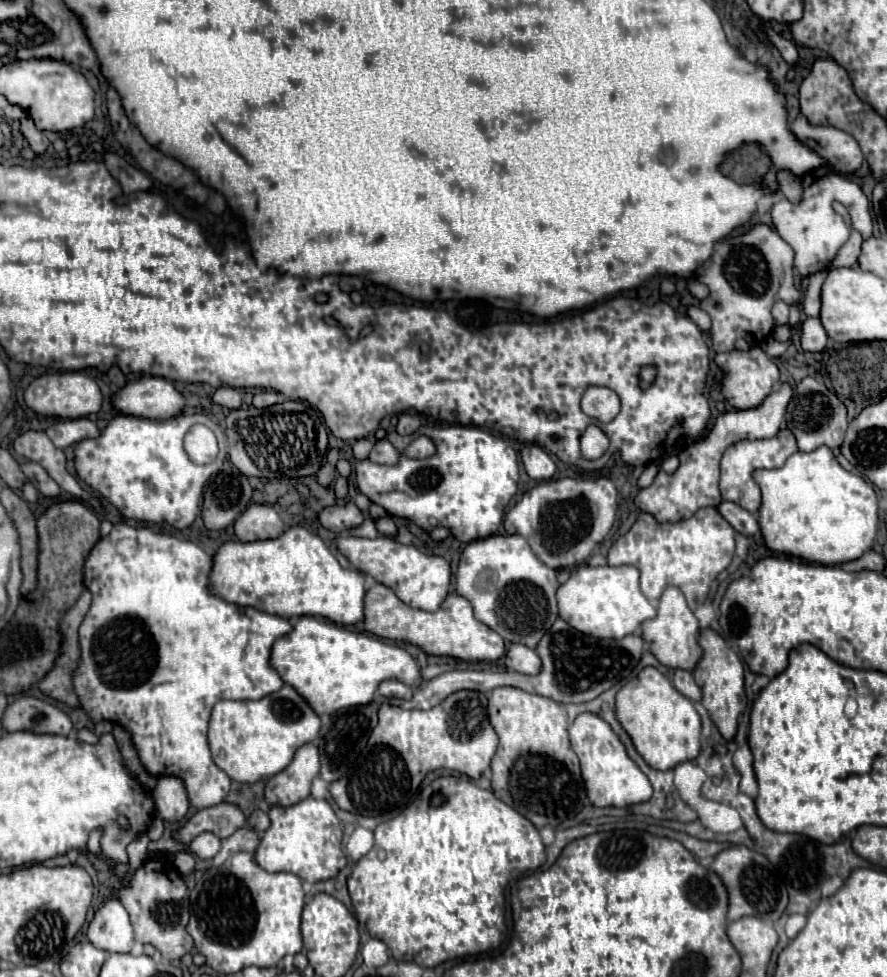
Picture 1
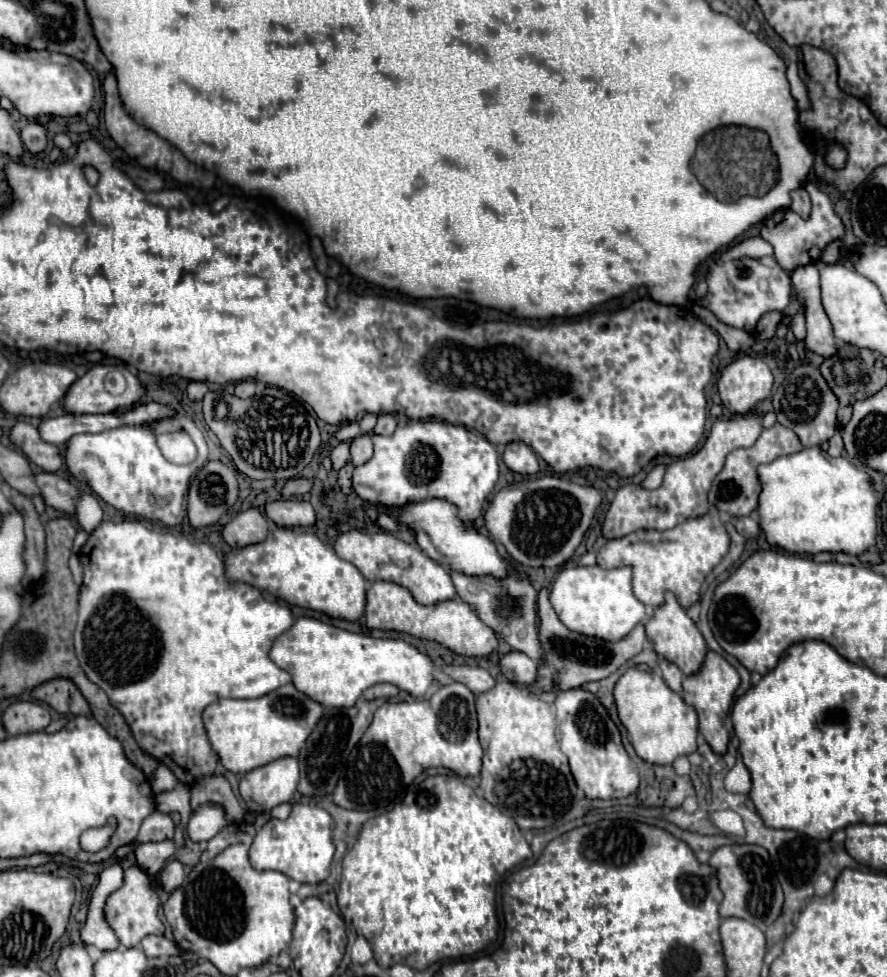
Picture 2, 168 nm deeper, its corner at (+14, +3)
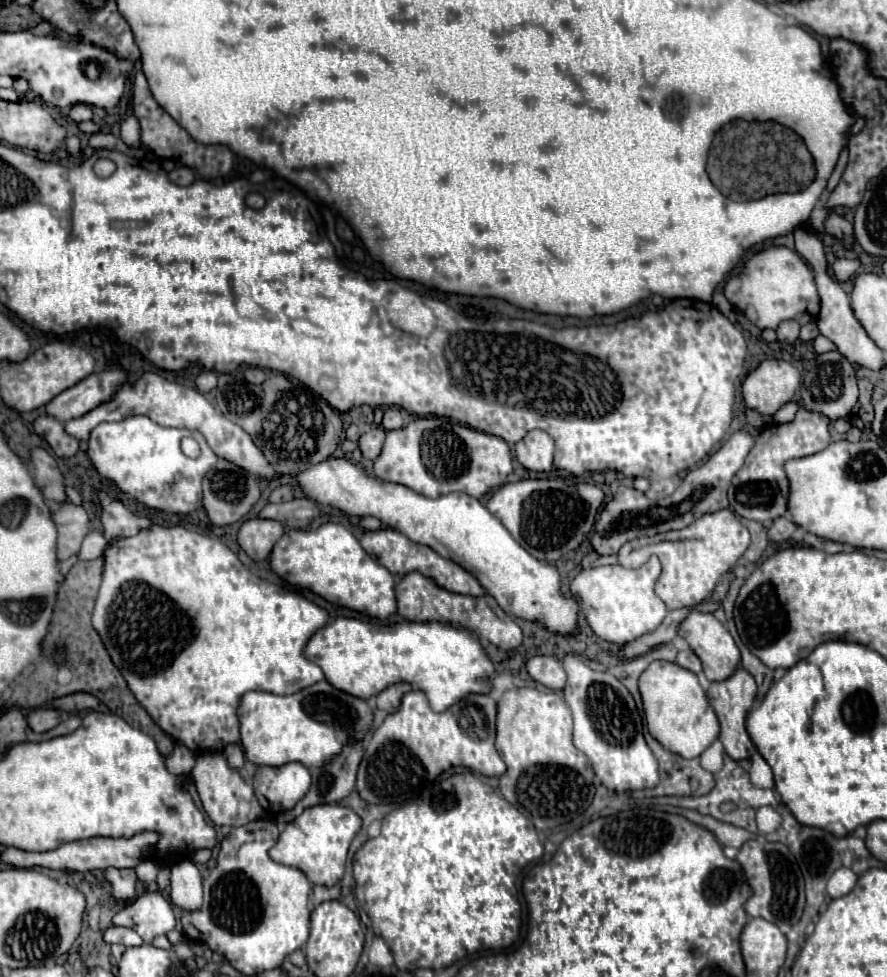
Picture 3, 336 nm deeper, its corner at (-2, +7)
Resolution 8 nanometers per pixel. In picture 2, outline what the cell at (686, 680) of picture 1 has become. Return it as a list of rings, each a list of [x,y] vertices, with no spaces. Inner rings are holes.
[[[660,661],[660,673],[672,691],[682,693],[682,671],[674,663]]]

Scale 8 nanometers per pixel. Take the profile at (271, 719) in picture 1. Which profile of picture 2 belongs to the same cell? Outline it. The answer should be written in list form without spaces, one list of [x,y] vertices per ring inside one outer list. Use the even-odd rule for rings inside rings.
[[[292,683],[258,699],[218,699],[204,709],[204,729],[224,769],[244,775],[280,757],[298,757],[306,737],[322,717],[322,705],[300,693]]]

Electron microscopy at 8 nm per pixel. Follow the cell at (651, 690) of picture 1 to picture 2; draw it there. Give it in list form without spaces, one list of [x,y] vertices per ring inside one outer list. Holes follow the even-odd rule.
[[[648,665],[630,667],[614,687],[614,703],[618,717],[626,727],[636,755],[652,765],[670,765],[680,755],[696,751],[698,717],[696,711],[674,693],[664,679]]]

